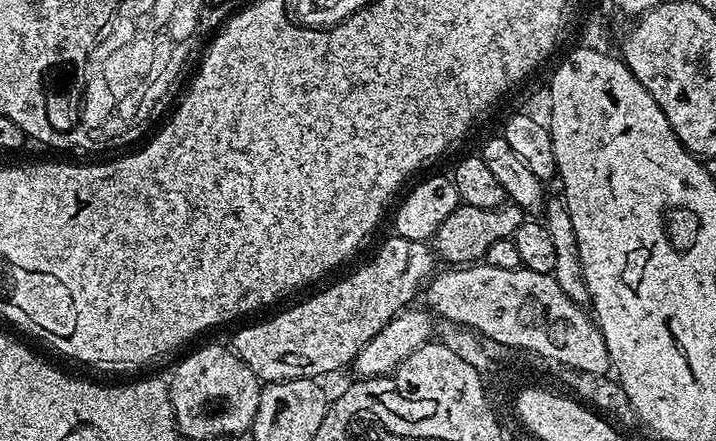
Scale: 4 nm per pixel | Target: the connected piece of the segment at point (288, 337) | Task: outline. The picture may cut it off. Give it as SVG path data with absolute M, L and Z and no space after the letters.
M389 236L376 257L345 280L306 297L301 304L269 320L238 329L230 341L232 351L264 382L321 378L327 372L348 368L378 330L405 311L415 296L417 299L422 285L438 268L438 257L425 241Z

